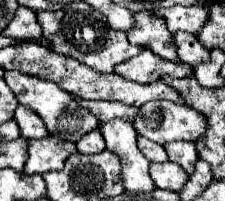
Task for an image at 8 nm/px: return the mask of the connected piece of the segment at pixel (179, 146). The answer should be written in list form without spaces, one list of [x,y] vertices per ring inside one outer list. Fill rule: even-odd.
[[[172,141],[172,143],[166,143],[164,147],[166,147],[170,161],[178,163],[188,175],[194,171],[198,153],[196,153],[196,145],[192,141]]]

